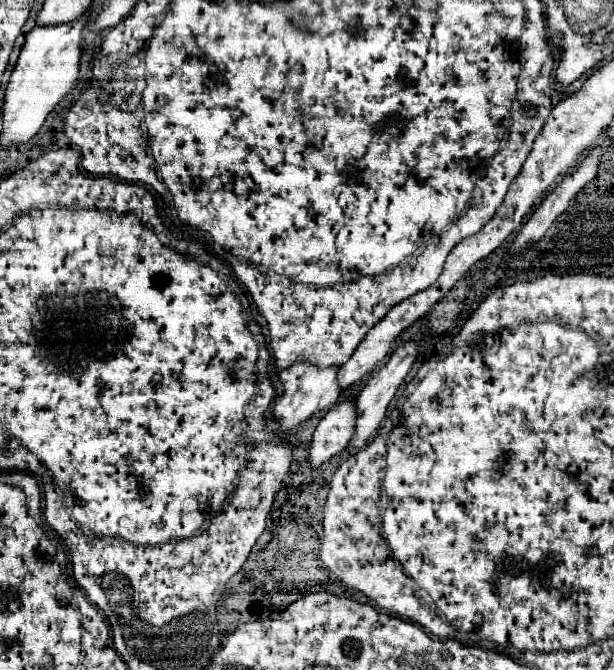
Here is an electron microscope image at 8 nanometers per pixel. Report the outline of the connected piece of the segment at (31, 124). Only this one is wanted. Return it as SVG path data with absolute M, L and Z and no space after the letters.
M89 12L81 14L73 22L35 26L29 32L5 90L3 130L1 130L3 146L27 142L43 126L47 114L59 104L59 100L63 100L67 94L71 94L77 88L81 54L83 54L83 44L79 40L83 36L87 22L89 22Z

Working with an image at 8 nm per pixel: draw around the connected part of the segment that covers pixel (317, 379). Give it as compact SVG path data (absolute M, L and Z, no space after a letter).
M297 360L291 366L279 370L279 378L283 382L283 394L275 402L273 414L281 422L281 432L301 428L303 422L307 418L311 418L315 412L333 408L337 404L337 398L341 396L341 386L339 386L339 380L337 380L339 372L341 372L341 366L321 368L313 362L303 362L303 360Z

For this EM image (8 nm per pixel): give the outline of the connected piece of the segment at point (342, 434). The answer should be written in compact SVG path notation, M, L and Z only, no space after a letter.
M345 400L335 406L335 410L329 410L319 426L315 428L309 462L313 468L321 466L331 456L343 452L353 434L355 434L355 422L357 422L357 402Z

